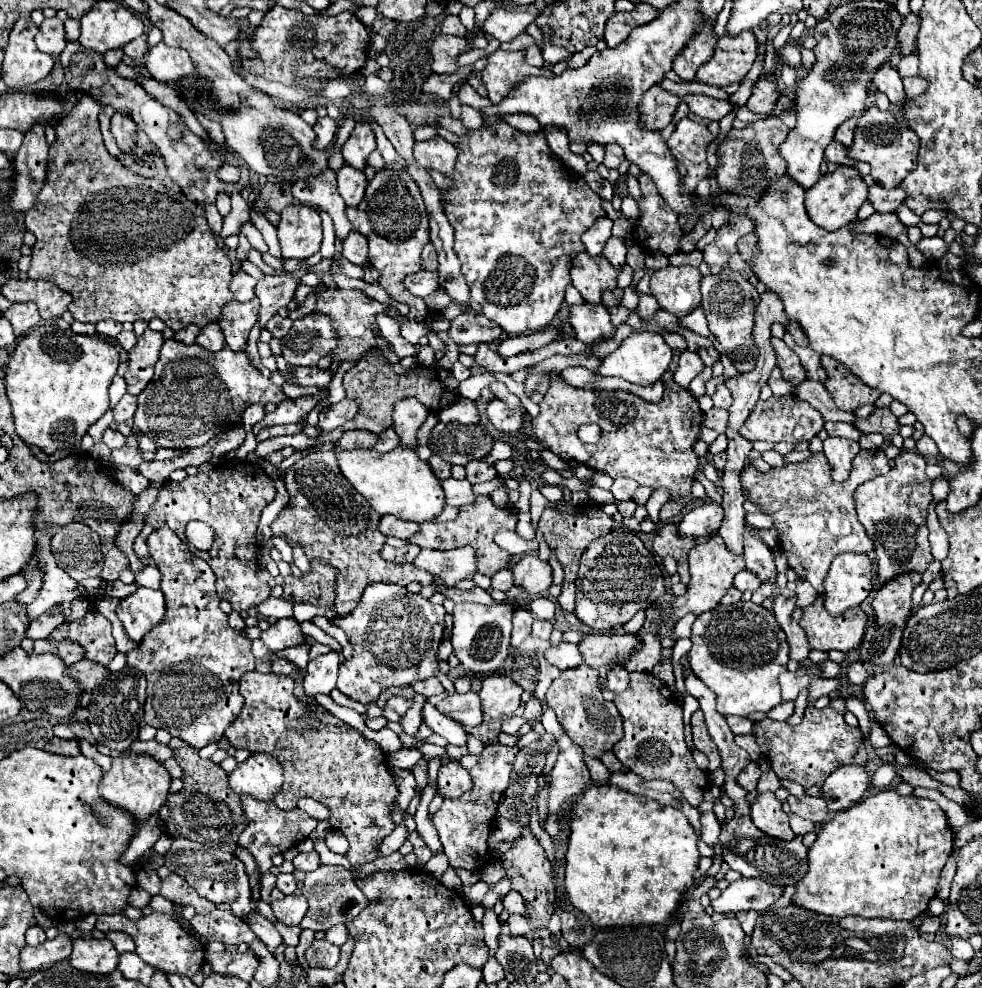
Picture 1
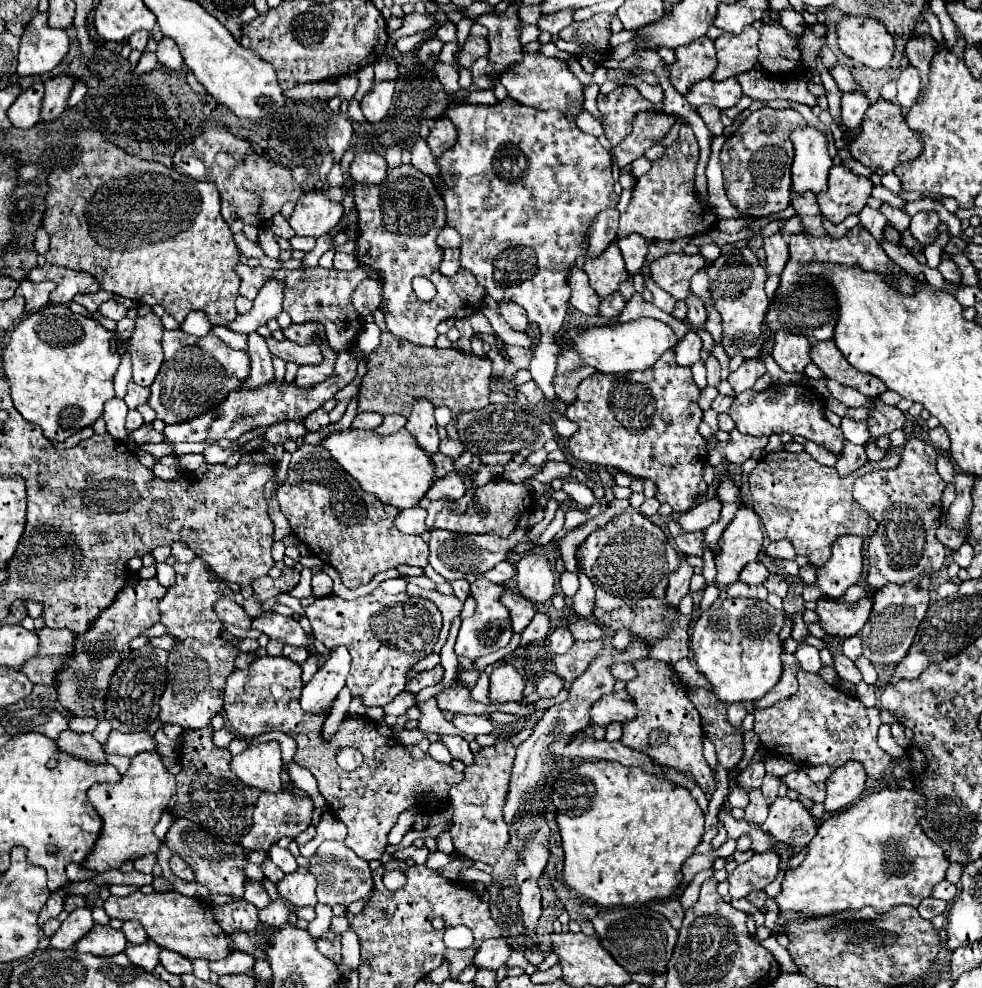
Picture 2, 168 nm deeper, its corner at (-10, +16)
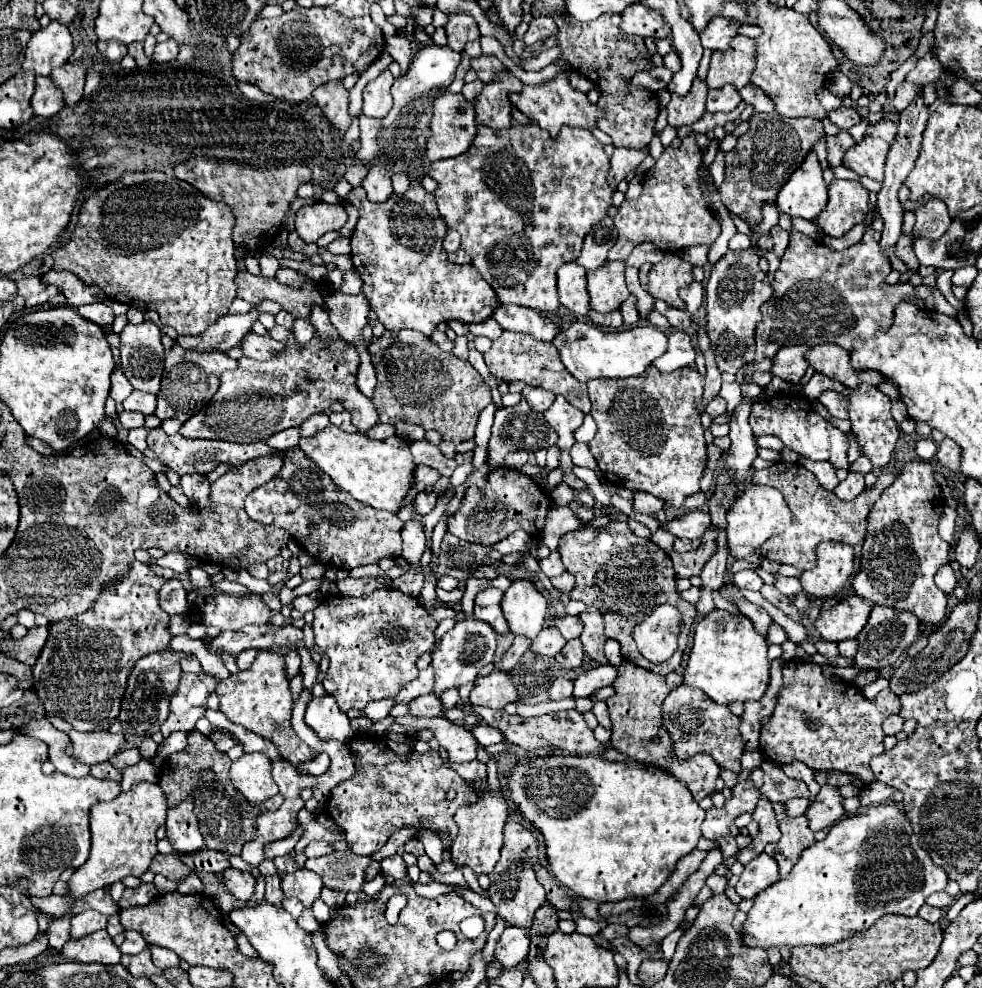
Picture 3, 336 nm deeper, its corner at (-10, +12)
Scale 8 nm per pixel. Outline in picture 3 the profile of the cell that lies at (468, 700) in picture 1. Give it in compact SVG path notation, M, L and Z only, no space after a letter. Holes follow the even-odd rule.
M432 694L420 696L420 698L410 702L410 712L414 716L428 716L428 718L440 716L442 714L442 700L438 696L432 696Z

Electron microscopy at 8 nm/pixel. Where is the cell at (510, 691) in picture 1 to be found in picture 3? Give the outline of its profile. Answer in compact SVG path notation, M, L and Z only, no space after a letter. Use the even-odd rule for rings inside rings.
M494 670L492 674L476 680L474 690L470 692L470 702L474 706L488 706L500 710L506 704L516 704L518 692L512 678L506 672Z

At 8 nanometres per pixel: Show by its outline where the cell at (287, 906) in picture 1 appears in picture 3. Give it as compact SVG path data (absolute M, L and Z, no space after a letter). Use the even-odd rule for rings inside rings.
M306 868L282 876L284 896L298 898L306 908L312 908L314 900L320 898L320 890L322 890L322 878L316 872L310 872Z

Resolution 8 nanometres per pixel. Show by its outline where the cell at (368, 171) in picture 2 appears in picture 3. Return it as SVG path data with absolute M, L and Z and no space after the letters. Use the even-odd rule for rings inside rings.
M370 166L366 178L362 180L362 188L368 194L368 200L372 202L384 202L392 194L392 184L390 184L390 172L384 166Z

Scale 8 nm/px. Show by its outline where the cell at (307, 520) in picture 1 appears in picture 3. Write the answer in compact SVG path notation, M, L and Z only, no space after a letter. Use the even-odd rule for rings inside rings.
M298 446L286 452L284 466L276 478L246 496L246 512L252 520L284 528L302 550L320 564L324 564L324 560L342 560L340 568L352 570L378 564L382 558L400 556L400 530L404 522L394 512L380 512L352 500L352 496L342 488L336 488L336 484L332 484Z

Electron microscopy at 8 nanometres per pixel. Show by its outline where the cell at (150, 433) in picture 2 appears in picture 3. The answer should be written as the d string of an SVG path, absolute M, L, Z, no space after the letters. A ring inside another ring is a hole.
M152 428L148 430L148 446L152 448L152 452L164 460L174 472L182 474L208 474L210 470L214 470L220 462L228 462L234 466L240 466L252 458L258 456L268 456L268 454L276 454L276 450L272 450L266 442L254 442L254 444L232 444L232 442L222 442L222 440L190 440L190 438L182 438L182 436L174 436L174 442L170 436L166 436L160 428ZM194 460L194 466L192 466Z

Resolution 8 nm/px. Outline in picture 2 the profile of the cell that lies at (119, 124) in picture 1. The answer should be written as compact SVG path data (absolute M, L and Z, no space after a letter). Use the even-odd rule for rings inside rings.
M146 50L146 52L144 52L142 56L140 56L140 60L138 60L136 72L138 72L138 74L144 74L146 70L152 70L152 68L156 66L156 62L158 62L158 60L156 60L156 54L154 54L154 52L148 52L148 50Z

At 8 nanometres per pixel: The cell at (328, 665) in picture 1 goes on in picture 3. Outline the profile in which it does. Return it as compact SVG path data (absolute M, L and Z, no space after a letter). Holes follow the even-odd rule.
M326 694L322 698L314 696L308 702L304 720L322 740L348 742L354 736L348 716L344 712L340 712L336 698L332 694Z

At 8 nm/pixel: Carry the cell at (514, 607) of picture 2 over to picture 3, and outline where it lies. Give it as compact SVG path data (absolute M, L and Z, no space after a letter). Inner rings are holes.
M486 588L478 592L476 604L474 604L474 618L488 622L498 634L510 634L508 622L504 620L504 614L500 612L502 598L504 598L504 592L498 588Z

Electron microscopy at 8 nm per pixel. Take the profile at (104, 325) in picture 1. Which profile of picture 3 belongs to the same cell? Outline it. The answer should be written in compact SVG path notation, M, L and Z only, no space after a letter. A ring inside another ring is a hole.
M96 302L96 304L88 304L88 306L80 306L78 314L84 316L86 320L96 322L98 326L110 326L114 320L114 312L110 306L106 306L104 302Z

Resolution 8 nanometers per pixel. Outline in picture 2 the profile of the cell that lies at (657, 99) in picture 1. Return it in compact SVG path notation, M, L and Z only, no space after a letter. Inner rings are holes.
M642 112L640 116L636 116L632 134L626 136L622 144L612 148L618 168L624 168L636 158L644 156L644 152L658 144L672 126L674 116L654 116L654 112Z

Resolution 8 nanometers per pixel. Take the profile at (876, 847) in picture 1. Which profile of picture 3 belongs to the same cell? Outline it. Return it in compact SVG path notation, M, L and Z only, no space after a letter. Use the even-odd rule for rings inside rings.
M894 802L836 822L824 840L800 854L786 880L756 896L744 922L748 946L828 946L868 930L884 914L916 916L932 892L944 890L946 872L920 848L910 820Z

